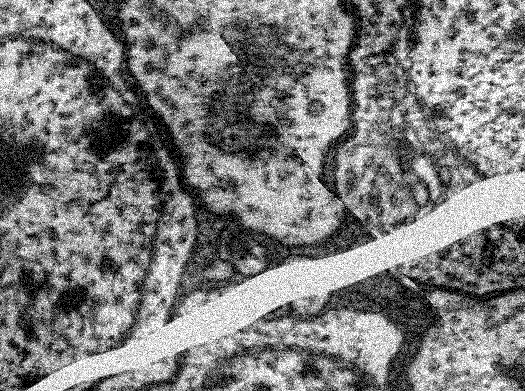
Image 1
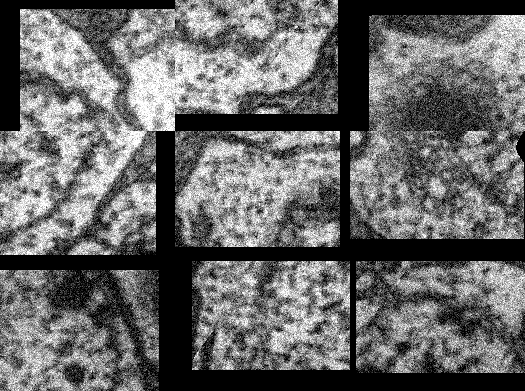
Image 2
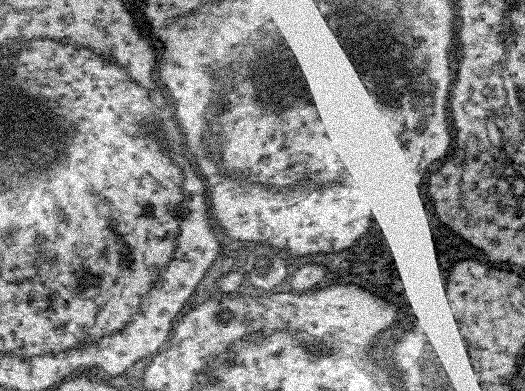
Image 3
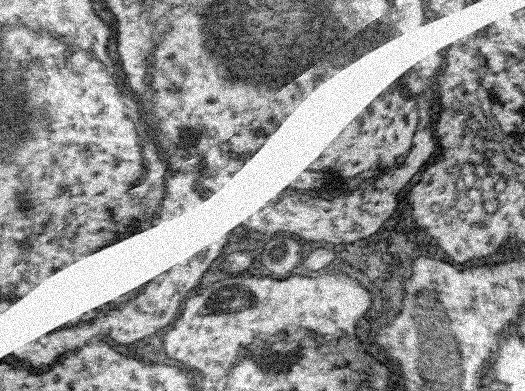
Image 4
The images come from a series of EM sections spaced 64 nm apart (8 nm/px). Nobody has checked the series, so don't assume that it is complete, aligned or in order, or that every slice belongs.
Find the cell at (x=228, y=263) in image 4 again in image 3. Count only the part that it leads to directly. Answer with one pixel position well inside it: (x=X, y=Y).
(x=231, y=282)

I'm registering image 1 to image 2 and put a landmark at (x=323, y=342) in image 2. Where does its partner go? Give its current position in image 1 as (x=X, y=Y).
(x=467, y=69)

